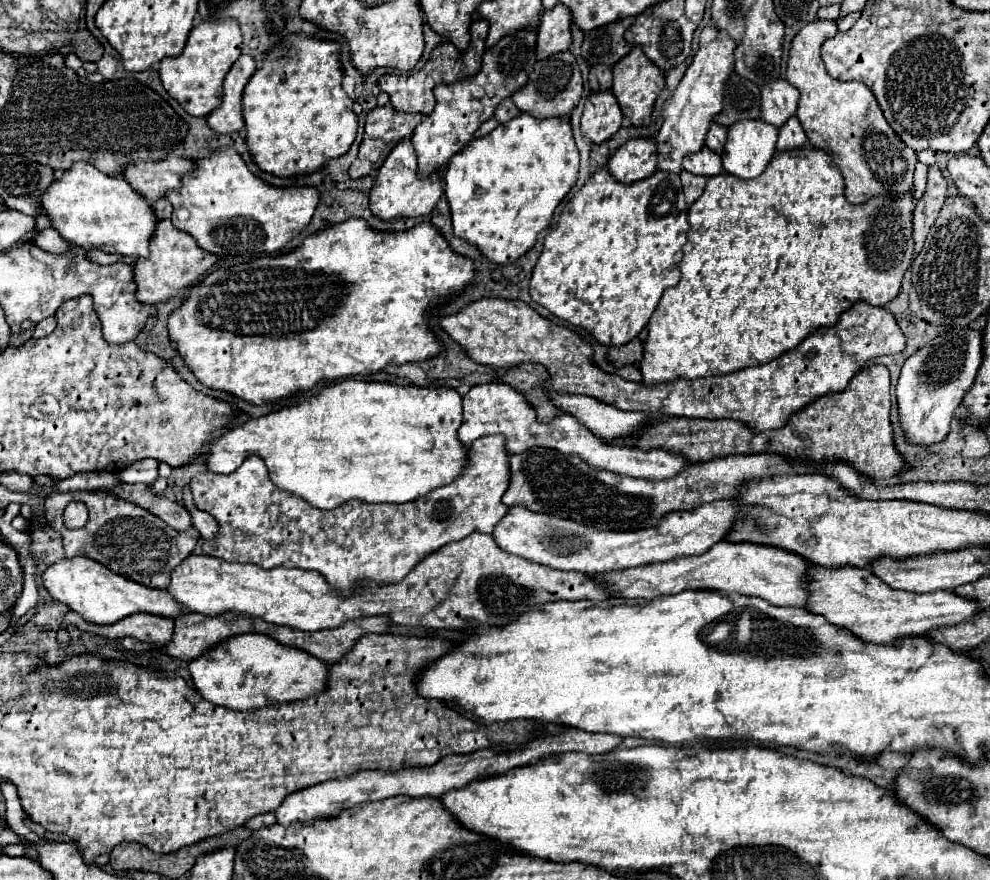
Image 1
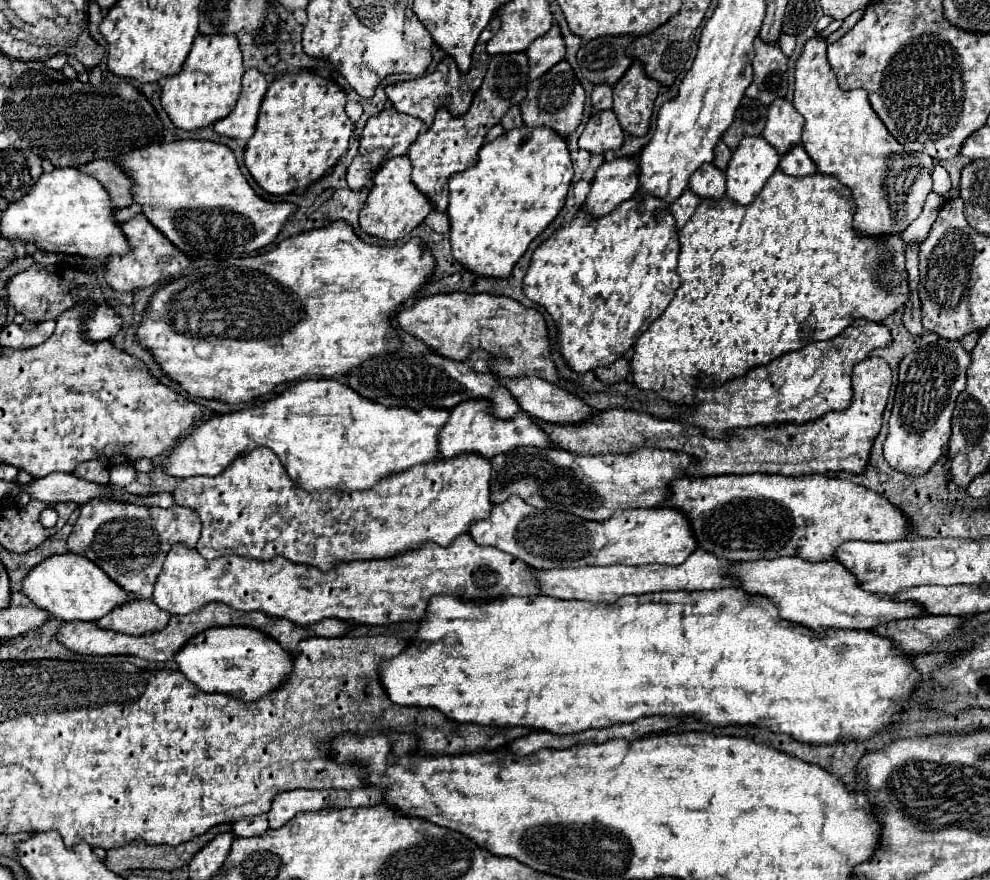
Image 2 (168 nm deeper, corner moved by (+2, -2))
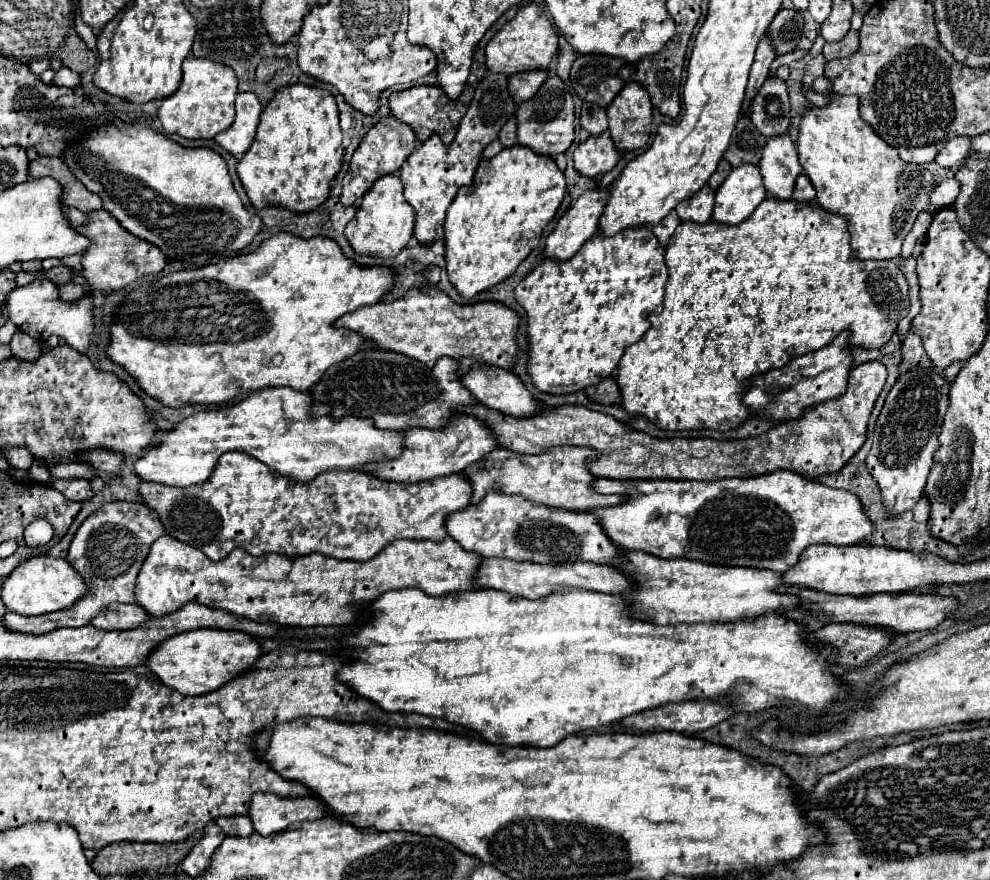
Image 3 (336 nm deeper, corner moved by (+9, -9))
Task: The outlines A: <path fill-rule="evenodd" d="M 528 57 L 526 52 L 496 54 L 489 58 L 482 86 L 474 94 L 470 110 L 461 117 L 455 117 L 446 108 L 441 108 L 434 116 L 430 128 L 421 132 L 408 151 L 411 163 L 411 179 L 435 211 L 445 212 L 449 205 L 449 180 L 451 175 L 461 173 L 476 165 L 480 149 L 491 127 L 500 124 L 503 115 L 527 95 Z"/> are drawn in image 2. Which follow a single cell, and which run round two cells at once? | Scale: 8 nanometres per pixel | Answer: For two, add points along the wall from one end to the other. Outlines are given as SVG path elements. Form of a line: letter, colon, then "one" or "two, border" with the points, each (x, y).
A: one

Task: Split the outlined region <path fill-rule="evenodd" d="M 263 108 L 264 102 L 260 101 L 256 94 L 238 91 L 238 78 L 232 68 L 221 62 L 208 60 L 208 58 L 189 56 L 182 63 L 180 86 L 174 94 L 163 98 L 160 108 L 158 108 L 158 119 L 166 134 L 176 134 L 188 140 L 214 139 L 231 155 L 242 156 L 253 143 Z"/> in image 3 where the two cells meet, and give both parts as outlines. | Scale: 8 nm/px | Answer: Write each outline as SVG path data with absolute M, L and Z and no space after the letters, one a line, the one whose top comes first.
M189 56L182 63L180 86L174 94L163 98L158 119L166 134L176 134L188 140L214 139L217 133L233 124L237 93L238 78L232 68L208 58Z
M238 91L233 124L217 133L214 140L231 155L245 154L253 143L264 102L253 92Z

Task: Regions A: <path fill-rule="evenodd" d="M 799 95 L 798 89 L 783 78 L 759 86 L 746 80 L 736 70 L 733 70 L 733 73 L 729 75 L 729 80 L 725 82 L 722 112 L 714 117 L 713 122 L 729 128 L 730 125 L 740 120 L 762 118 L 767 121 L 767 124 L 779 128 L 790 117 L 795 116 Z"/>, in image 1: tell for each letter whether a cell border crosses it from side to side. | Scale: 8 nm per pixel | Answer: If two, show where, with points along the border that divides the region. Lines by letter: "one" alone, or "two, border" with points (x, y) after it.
A: two, border (759, 86), (759, 111), (761, 117)

